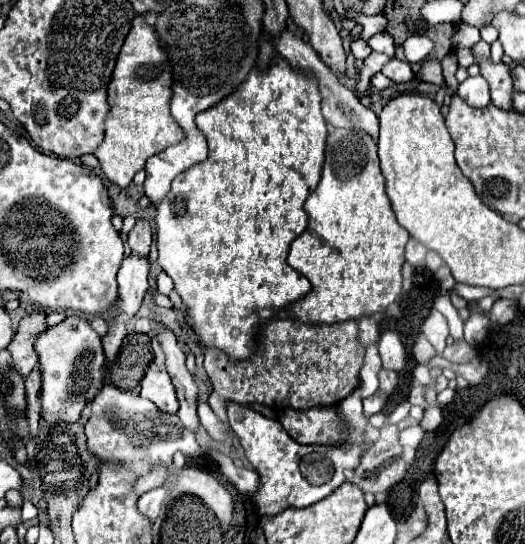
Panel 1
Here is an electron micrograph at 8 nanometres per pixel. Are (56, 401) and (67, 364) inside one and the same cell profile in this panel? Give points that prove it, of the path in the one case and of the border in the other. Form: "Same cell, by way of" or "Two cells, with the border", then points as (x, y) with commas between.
Same cell, by way of (63, 383)

